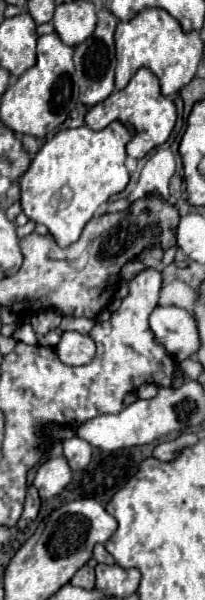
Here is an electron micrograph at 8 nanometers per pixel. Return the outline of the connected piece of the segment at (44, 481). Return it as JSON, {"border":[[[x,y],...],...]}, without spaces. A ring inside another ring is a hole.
{"border":[[[58,455],[48,459],[44,465],[40,465],[34,477],[34,485],[38,487],[38,493],[42,499],[50,499],[58,495],[70,483],[70,479],[72,479],[72,469],[66,457]]]}

